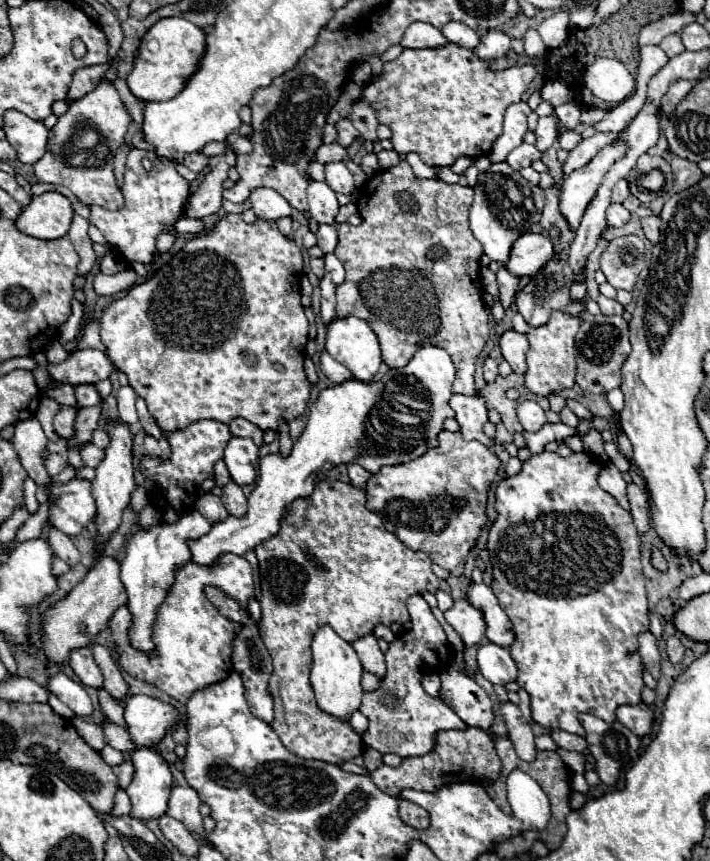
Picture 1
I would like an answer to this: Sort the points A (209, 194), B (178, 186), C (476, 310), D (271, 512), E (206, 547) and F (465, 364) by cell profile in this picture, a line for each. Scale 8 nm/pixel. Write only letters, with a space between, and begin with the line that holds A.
A
B
C F
D E

